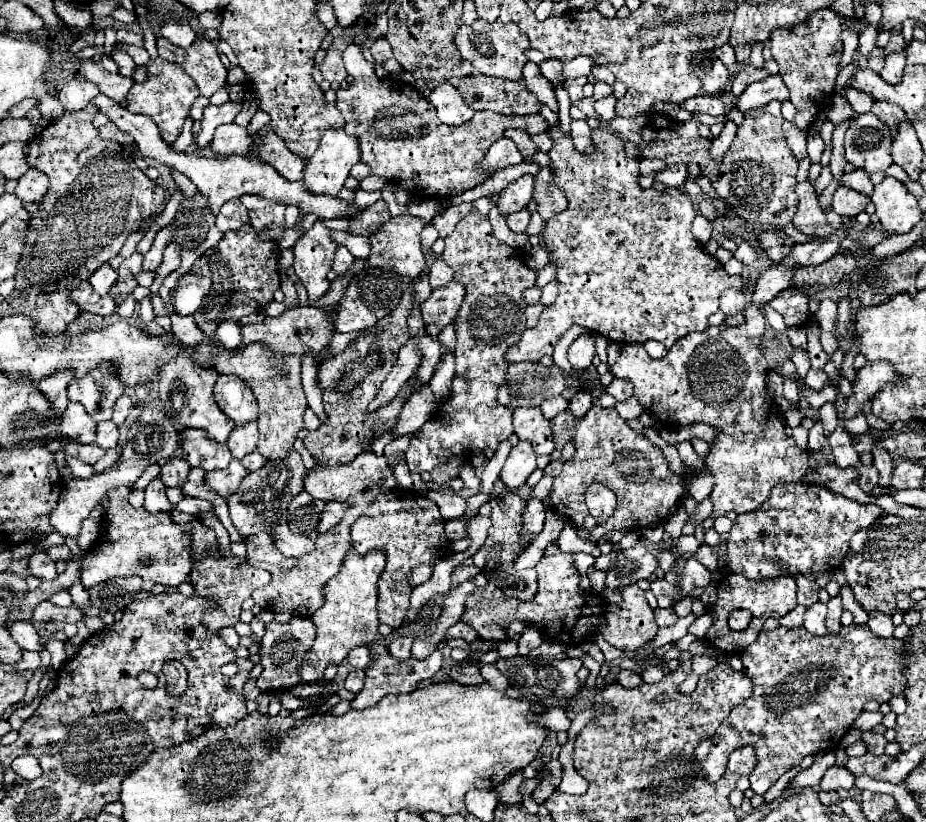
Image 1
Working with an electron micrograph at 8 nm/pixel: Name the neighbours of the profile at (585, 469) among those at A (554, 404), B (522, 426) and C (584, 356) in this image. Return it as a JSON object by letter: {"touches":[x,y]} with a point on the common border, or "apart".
{"A":{"touches":[558,413]},"B":{"touches":[552,438]},"C":"apart"}

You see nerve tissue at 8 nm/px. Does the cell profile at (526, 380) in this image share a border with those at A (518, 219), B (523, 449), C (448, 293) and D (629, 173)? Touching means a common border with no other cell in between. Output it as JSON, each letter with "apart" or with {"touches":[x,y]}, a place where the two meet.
{"A":"apart","B":"apart","C":"apart","D":{"touches":[523,361]}}

